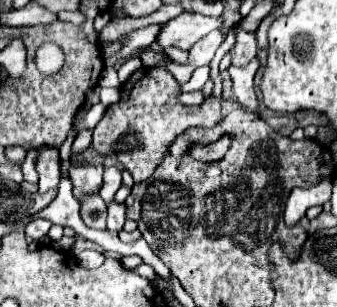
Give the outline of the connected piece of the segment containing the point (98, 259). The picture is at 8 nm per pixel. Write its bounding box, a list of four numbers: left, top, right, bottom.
[77,251,105,269]

